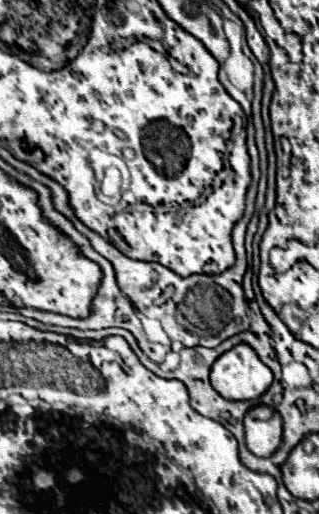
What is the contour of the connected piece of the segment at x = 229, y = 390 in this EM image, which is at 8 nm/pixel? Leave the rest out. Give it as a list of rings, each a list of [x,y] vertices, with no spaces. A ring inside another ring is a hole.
[[[239,343],[215,359],[209,381],[225,399],[251,401],[269,389],[273,373],[249,345]]]

